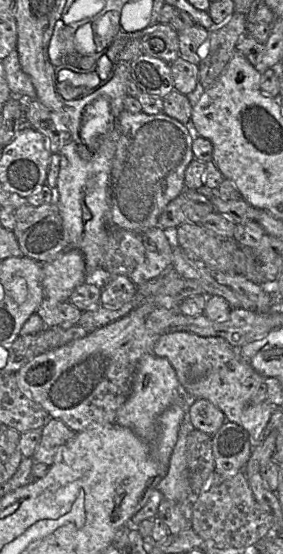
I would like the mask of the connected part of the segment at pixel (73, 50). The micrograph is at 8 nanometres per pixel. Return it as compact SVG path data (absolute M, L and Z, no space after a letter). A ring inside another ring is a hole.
M59 19L55 25L55 31L49 45L49 57L54 67L69 68L77 72L90 73L96 71L97 62L103 56L104 52L95 51L93 54L82 54L80 47L87 45L86 37L80 36L77 39L75 36L64 36L66 24L62 19Z

